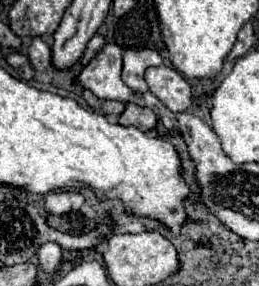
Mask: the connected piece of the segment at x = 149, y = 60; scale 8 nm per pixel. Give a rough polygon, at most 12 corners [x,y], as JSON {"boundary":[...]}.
{"boundary":[[150,48],[124,52],[122,80],[134,92],[148,92],[144,72],[162,58]]}

